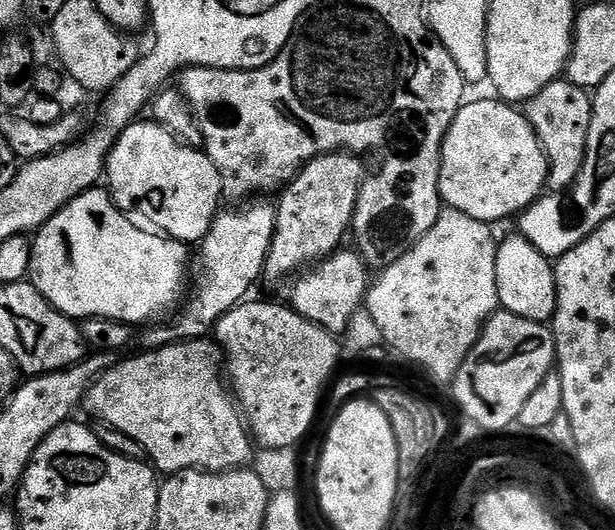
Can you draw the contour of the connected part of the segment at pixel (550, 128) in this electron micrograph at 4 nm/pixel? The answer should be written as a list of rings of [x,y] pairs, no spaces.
[[[565,78],[554,80],[532,100],[526,101],[525,117],[537,134],[546,157],[546,187],[555,194],[570,189],[575,182],[583,149],[587,147],[587,131],[593,118],[592,93],[581,86],[573,86]]]

